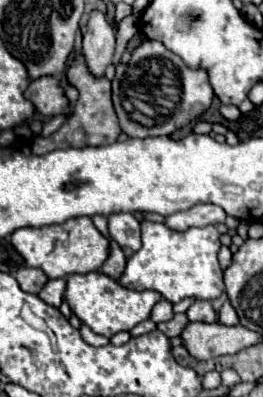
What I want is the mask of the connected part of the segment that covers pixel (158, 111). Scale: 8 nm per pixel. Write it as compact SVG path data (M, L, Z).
M144 40L128 64L116 66L112 80L112 102L120 120L122 132L132 138L170 136L174 130L190 124L212 104L214 92L204 70L190 70L180 56L168 52L156 40Z

